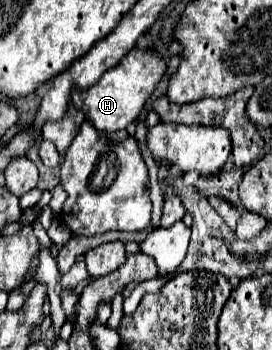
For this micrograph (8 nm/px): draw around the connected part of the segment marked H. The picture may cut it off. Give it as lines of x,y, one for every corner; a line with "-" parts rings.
132,50
122,58
122,62
116,68
104,72
98,84
90,86
86,92
78,94
74,92
72,104
74,108
86,114
86,120
90,120
98,132
108,132
108,134
118,132
140,116
152,90
158,86
164,70
166,64
152,50

